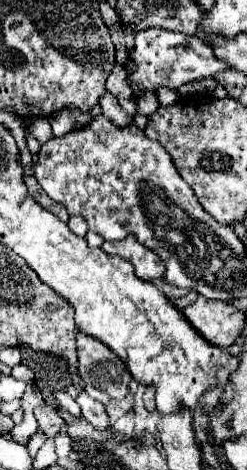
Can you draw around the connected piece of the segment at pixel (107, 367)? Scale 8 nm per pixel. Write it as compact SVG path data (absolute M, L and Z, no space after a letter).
M76 333L76 349L78 349L78 373L84 383L106 391L112 399L124 399L128 393L130 373L126 365L98 339L90 335Z

